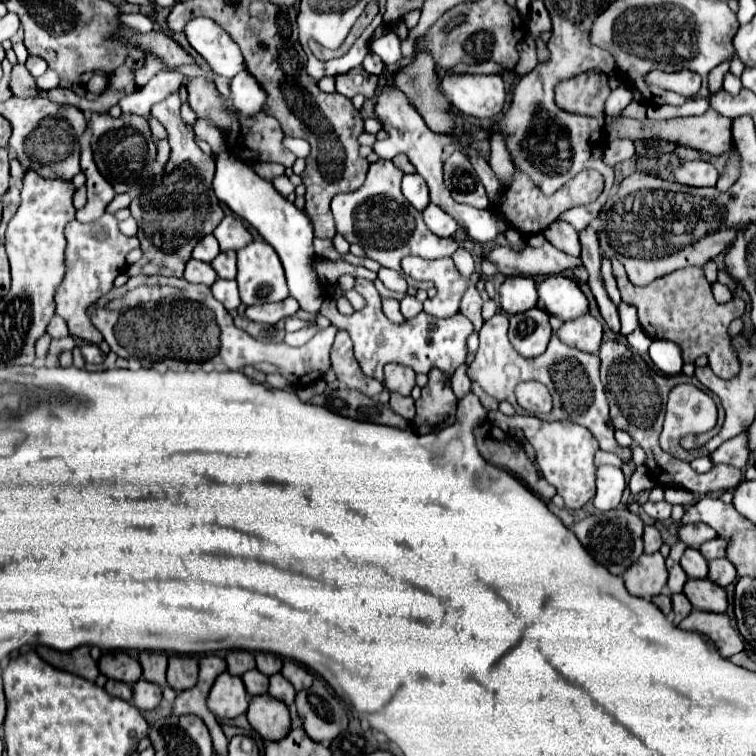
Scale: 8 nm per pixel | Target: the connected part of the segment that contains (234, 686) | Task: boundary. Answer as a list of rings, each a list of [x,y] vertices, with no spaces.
[[[222,672],[210,690],[208,708],[218,718],[236,718],[244,714],[248,708],[248,692],[242,678]]]

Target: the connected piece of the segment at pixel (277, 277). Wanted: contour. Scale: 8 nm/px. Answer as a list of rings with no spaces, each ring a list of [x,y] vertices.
[[[254,240],[238,250],[236,282],[246,306],[282,302],[290,296],[282,262],[264,240]]]

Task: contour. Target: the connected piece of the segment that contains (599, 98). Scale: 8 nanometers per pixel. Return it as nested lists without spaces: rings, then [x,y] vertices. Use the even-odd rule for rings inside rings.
[[[584,72],[556,86],[556,104],[568,114],[602,118],[608,94],[610,86],[602,72]]]

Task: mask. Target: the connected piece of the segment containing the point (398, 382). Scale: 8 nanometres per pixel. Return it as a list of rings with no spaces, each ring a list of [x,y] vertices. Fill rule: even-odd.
[[[386,364],[384,366],[384,384],[390,392],[400,392],[402,396],[410,396],[416,386],[416,374],[412,368],[402,364]]]

